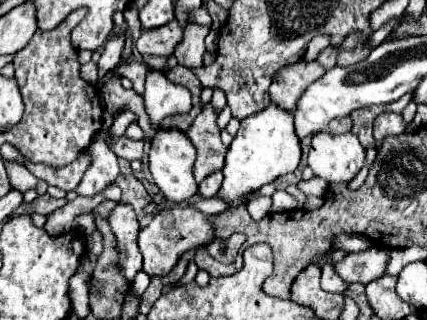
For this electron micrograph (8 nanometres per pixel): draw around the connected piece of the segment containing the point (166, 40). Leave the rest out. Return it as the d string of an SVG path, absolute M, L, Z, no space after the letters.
M177 20L165 24L165 28L153 28L153 32L143 32L137 40L137 50L141 54L155 54L169 58L173 56L177 44L183 40L183 28Z

